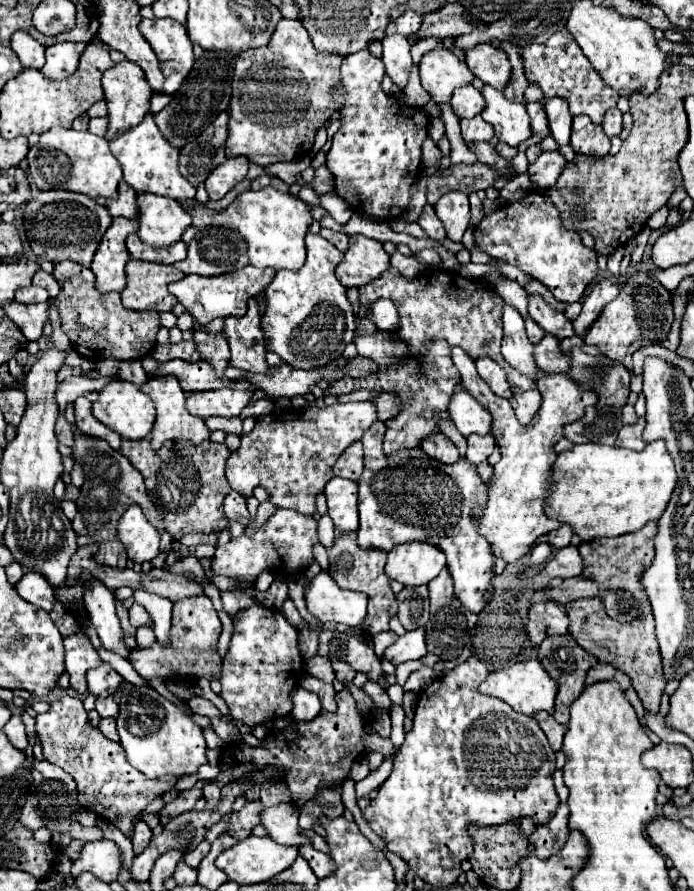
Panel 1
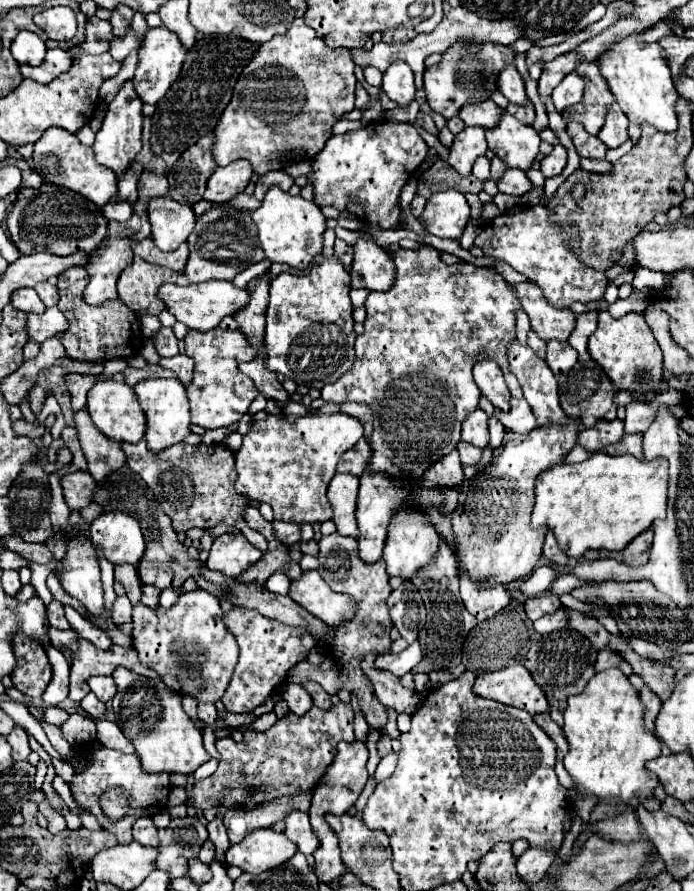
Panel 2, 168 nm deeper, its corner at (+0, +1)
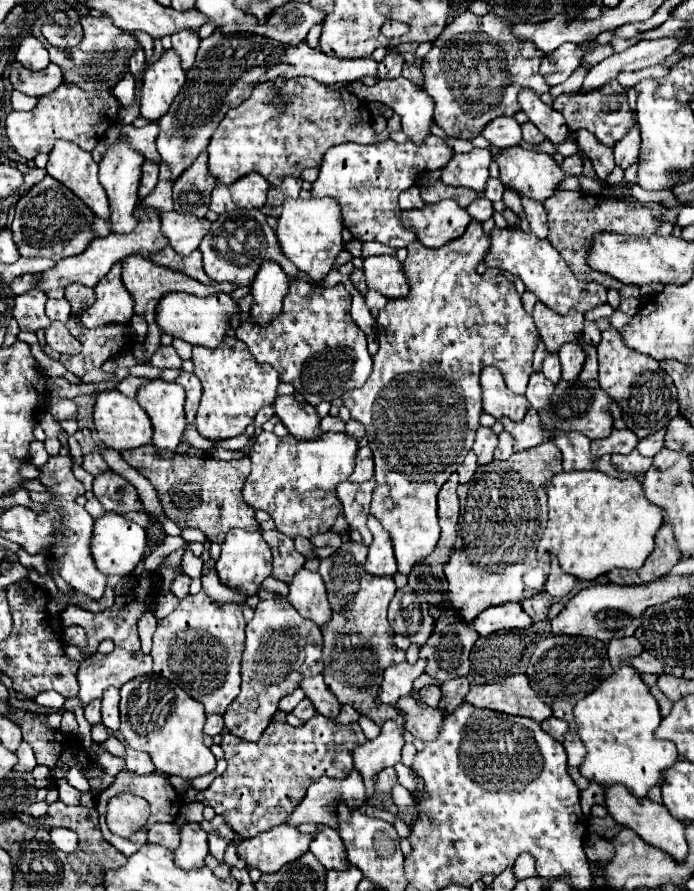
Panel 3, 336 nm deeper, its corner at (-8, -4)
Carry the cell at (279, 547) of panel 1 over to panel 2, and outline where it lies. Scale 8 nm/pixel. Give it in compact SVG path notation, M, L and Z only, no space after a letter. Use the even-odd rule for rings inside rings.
M224 533L214 541L206 567L212 571L220 571L228 577L238 577L244 569L256 565L258 561L260 549L250 545L244 535Z

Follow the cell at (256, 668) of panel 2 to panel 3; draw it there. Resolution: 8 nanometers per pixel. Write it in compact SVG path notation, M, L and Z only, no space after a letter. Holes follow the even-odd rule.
M260 590L260 602L252 622L246 626L246 648L242 658L242 692L224 712L226 730L248 742L258 742L278 710L278 702L292 694L304 676L320 674L322 638L320 626L302 618L280 594Z

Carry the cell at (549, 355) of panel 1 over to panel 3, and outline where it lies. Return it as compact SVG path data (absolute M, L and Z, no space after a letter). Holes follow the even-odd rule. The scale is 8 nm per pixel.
M564 344L560 348L558 356L562 362L562 378L564 380L576 380L582 366L584 366L584 360L586 360L584 350L566 350L566 344Z

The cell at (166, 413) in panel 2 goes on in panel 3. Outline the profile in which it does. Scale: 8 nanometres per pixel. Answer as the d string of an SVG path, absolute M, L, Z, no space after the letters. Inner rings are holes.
M152 380L138 388L136 400L152 420L152 444L158 450L176 450L186 428L184 388L176 382Z

